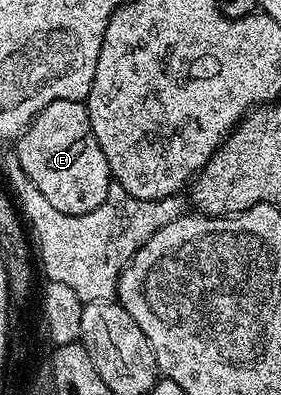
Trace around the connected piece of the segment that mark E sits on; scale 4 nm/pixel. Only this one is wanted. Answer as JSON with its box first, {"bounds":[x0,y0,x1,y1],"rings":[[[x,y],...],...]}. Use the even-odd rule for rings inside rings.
{"bounds":[16,100,112,216],"rings":[[[57,100],[34,117],[26,131],[17,137],[16,155],[24,174],[64,214],[79,216],[96,210],[106,203],[112,187],[108,158],[92,134],[92,122],[88,118],[85,103],[80,100]]]}

